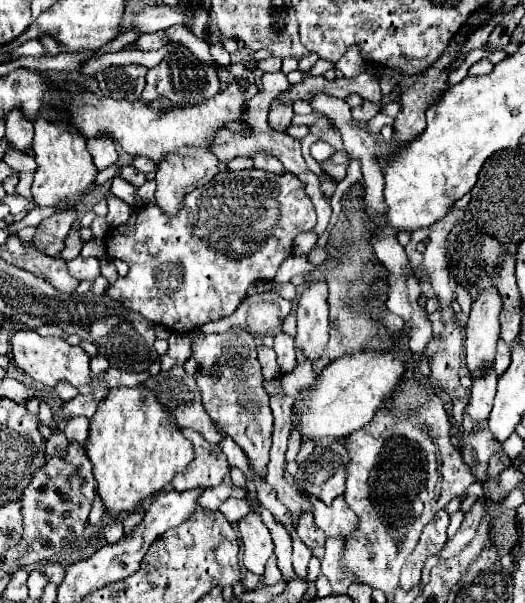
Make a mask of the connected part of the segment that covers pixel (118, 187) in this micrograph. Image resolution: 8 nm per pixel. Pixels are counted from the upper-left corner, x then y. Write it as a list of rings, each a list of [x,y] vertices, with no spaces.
[[[118,175],[118,177],[112,179],[112,193],[114,193],[118,199],[130,203],[130,199],[134,199],[136,189],[134,189],[126,179],[122,179],[122,177]]]

